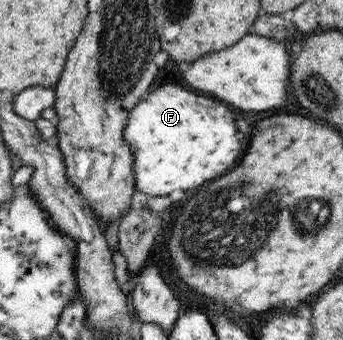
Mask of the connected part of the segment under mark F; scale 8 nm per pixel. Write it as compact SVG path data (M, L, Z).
M174 85L152 91L130 115L130 127L126 127L126 144L134 147L134 179L138 179L138 191L150 197L170 195L176 189L196 189L204 181L224 175L240 153L238 131L234 127L234 113L206 97L198 97L191 89Z

